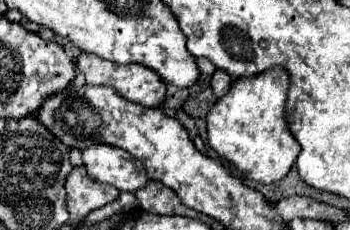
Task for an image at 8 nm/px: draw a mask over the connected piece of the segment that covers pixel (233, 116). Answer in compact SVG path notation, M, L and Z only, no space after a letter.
M279 67L259 73L259 77L233 79L231 89L207 113L207 139L211 149L231 161L243 175L265 185L283 179L301 151L287 129L287 113L283 113L289 81L287 73Z

